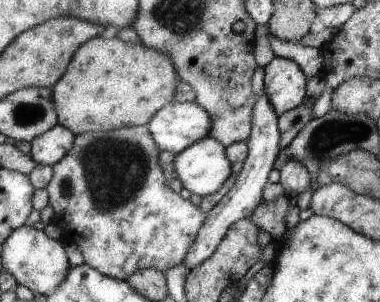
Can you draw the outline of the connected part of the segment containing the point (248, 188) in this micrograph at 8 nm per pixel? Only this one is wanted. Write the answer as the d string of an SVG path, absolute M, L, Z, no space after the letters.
M266 66L258 67L253 76L253 87L257 92L259 100L255 106L253 131L247 142L249 144L248 158L245 160L244 166L239 172L240 176L236 184L208 213L207 222L204 223L204 226L199 230L199 235L196 237L195 243L192 244L191 250L188 251L187 258L183 264L188 267L189 272L195 266L208 260L208 258L216 252L218 245L222 242L222 239L226 236L230 227L240 219L249 218L263 201L262 190L264 190L266 182L269 181L270 173L274 170L276 159L281 153L281 138L283 137L279 127L279 114L274 110L272 104L270 104L268 93L265 90L265 70Z

